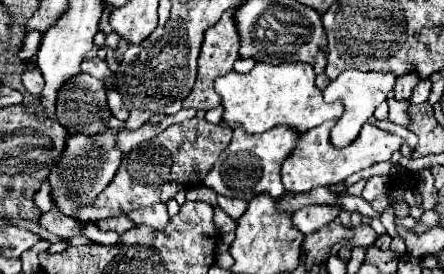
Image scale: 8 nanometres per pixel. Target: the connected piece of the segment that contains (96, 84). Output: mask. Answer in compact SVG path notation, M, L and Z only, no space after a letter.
M86 73L68 79L56 95L56 119L70 133L86 131L94 135L104 131L110 119L104 85Z

